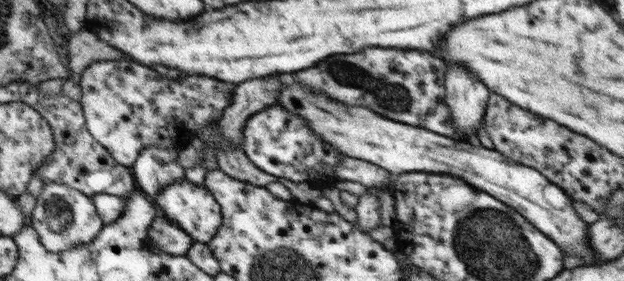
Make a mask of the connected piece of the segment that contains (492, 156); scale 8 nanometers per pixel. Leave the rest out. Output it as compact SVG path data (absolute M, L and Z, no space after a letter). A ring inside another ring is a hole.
M294 82L286 92L280 94L282 100L276 100L275 105L289 110L291 114L300 116L310 127L312 135L328 141L332 147L344 153L346 157L362 158L376 166L382 166L390 174L402 172L432 172L450 174L467 181L476 189L497 197L502 204L509 205L516 212L521 213L527 221L544 233L561 249L564 254L576 255L586 265L598 265L602 260L596 260L587 248L586 227L570 208L570 200L562 194L563 190L548 188L549 181L537 169L522 166L516 161L508 159L494 149L487 149L474 142L455 140L445 137L424 127L414 127L402 124L400 121L388 120L365 107L351 107L346 109L341 103L325 98L324 94L306 94L304 86L296 86ZM568 202L568 206L560 208L558 204Z

